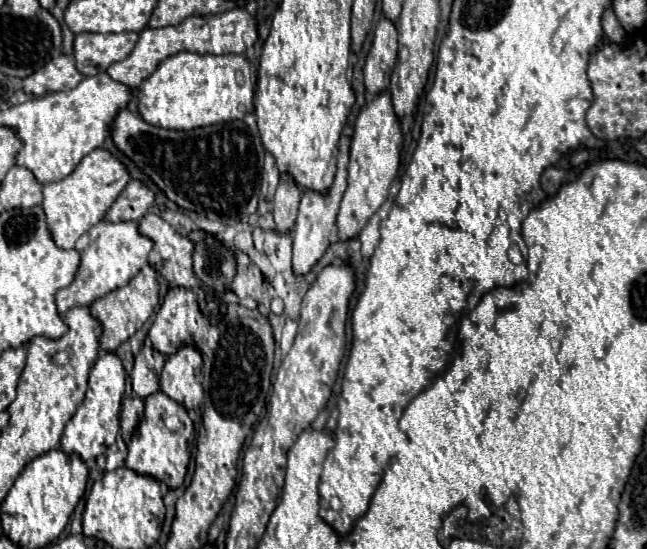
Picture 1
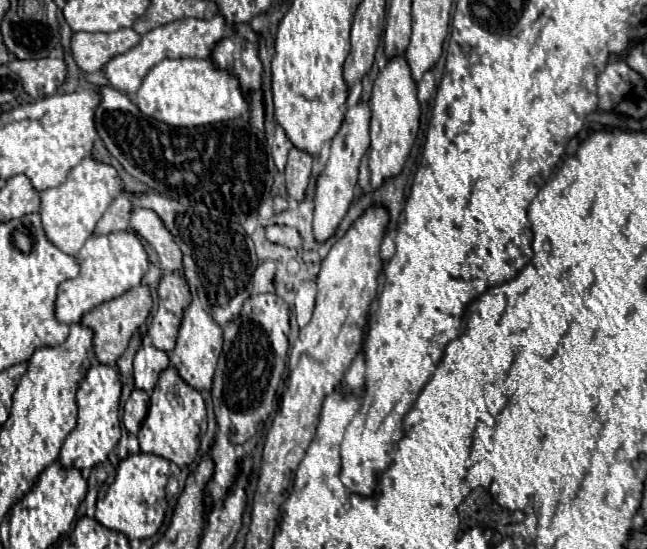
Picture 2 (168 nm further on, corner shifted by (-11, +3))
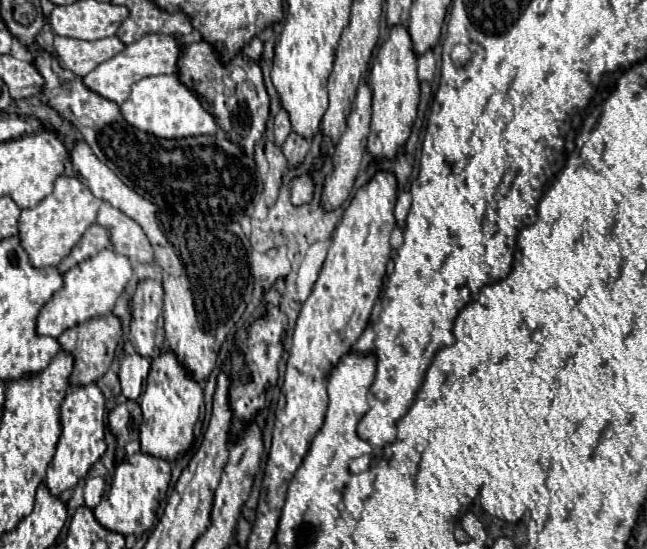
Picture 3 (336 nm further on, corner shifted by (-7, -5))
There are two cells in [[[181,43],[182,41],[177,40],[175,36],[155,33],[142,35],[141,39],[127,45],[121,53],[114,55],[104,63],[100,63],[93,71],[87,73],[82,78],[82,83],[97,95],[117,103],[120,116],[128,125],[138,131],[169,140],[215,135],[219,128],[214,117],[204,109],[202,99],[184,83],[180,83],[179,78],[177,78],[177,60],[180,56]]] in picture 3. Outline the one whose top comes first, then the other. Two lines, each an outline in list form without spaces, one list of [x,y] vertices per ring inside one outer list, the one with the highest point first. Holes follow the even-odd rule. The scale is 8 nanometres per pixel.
[[[150,33],[142,35],[141,39],[127,45],[121,53],[114,55],[111,59],[100,63],[93,71],[82,78],[85,87],[101,95],[117,105],[122,105],[131,93],[131,86],[144,77],[177,74],[177,60],[180,56],[181,40],[175,36]]]
[[[177,74],[149,76],[137,81],[119,110],[120,116],[132,128],[162,139],[215,135],[219,129],[214,117],[204,109],[202,99],[180,83]]]

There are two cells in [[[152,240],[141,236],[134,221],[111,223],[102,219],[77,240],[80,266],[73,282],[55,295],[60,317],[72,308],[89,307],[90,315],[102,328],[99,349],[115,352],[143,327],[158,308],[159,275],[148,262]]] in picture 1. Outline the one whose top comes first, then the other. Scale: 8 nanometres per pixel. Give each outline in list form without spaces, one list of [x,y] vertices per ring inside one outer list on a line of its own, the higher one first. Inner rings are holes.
[[[102,219],[91,226],[75,245],[75,250],[80,253],[80,266],[76,277],[55,295],[56,309],[60,317],[64,317],[72,308],[89,307],[95,300],[128,284],[140,270],[149,265],[148,256],[152,245],[152,240],[140,235],[138,223],[134,221],[111,223]]]
[[[147,265],[140,270],[128,284],[95,300],[89,306],[90,315],[98,320],[102,328],[99,338],[99,349],[105,352],[115,352],[122,343],[129,341],[131,336],[143,327],[158,308],[159,275],[157,270]]]

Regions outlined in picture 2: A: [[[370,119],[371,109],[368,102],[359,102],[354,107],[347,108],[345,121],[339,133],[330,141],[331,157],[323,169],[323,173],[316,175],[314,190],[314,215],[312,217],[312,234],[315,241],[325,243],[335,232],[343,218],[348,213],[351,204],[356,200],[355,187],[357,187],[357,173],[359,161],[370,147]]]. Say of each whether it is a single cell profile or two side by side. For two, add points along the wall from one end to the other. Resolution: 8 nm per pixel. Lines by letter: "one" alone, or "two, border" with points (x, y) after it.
A: one

